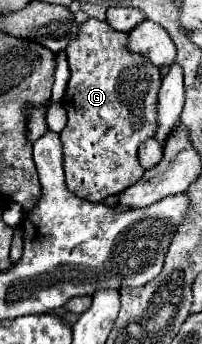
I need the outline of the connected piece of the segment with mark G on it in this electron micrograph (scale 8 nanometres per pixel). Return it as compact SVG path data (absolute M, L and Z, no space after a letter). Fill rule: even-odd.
M88 19L80 25L76 39L66 47L70 81L62 97L62 105L68 111L66 129L60 133L64 145L64 175L66 187L80 199L102 201L110 195L118 195L126 187L134 185L144 169L138 163L136 151L142 141L154 135L156 123L156 95L162 83L160 69L146 61L142 55L132 55L126 49L126 35L114 31L106 21Z

